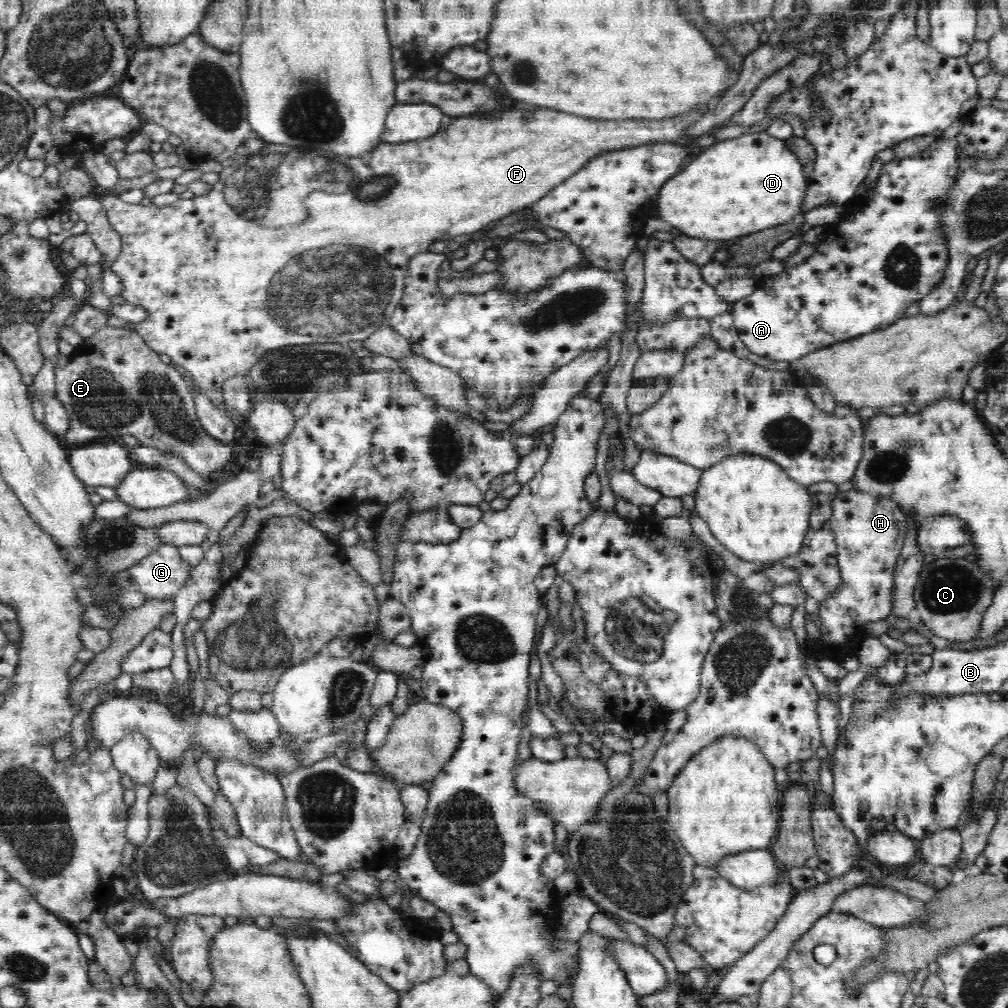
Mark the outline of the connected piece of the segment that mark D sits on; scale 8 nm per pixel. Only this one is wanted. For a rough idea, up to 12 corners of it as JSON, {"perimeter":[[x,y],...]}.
{"perimeter":[[767,131],[716,140],[658,192],[692,238],[804,214],[808,177]]}

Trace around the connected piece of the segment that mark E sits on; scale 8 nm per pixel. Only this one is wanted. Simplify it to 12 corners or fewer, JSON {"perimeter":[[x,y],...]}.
{"perimeter":[[105,325],[55,372],[68,442],[132,435],[205,478],[233,444],[189,378]]}

